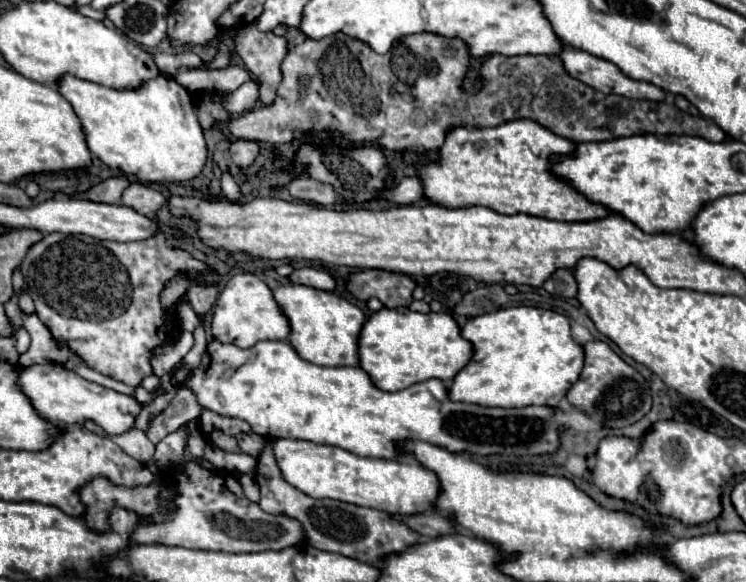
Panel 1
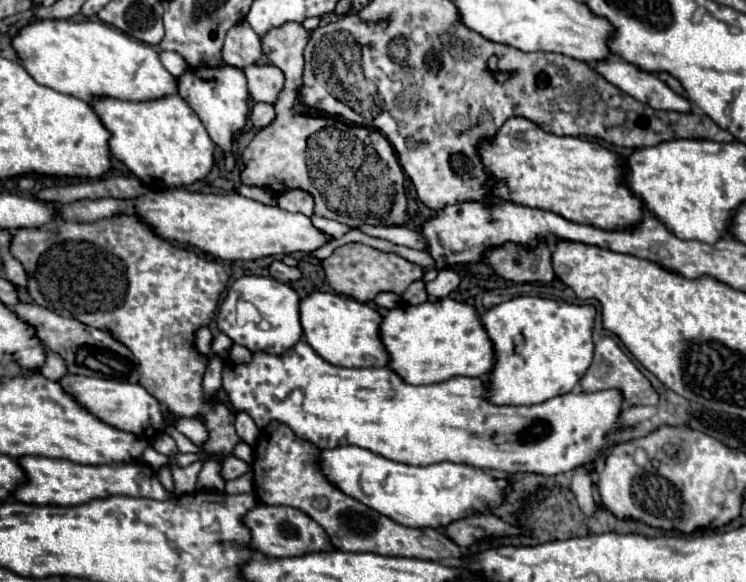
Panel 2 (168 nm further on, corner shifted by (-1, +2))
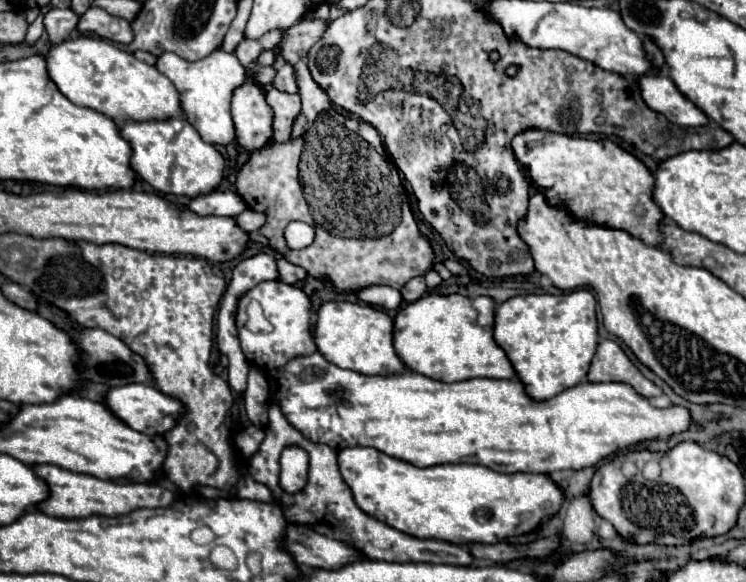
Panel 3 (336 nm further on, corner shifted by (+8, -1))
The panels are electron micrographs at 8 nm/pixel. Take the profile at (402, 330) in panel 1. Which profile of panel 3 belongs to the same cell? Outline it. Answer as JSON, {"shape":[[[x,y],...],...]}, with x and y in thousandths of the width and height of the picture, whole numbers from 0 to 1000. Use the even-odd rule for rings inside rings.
{"shape":[[[570,505],[567,512],[540,522],[527,546],[527,595],[543,632],[588,656],[615,656],[629,649],[688,649],[690,639],[677,605],[661,584],[661,515],[650,509],[626,512],[618,505]]]}

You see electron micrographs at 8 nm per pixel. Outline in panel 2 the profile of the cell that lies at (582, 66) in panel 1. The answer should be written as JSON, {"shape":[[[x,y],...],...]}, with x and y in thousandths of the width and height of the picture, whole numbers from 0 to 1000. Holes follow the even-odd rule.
{"shape":[[[823,98],[807,108],[799,108],[804,129],[810,129],[820,146],[834,153],[839,163],[887,191],[909,191],[922,194],[928,187],[925,174],[909,160],[903,160],[890,139],[885,139],[877,125],[861,122],[858,115]]]}

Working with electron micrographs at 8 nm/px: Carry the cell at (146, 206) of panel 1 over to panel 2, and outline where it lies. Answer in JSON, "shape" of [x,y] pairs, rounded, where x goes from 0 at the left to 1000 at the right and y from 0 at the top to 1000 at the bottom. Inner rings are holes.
{"shape":[[[155,369],[129,383],[72,380],[51,393],[24,393],[16,407],[13,435],[32,455],[32,466],[40,469],[38,503],[46,521],[83,545],[99,545],[115,558],[147,569],[180,607],[188,634],[188,662],[220,699],[225,699],[231,720],[260,716],[273,723],[279,758],[271,765],[271,775],[298,785],[295,813],[300,826],[324,820],[335,806],[330,792],[311,782],[314,768],[322,761],[314,741],[314,710],[298,689],[276,689],[273,682],[271,648],[276,641],[279,610],[268,610],[263,600],[263,572],[282,558],[292,531],[292,514],[306,490],[306,473],[292,448],[268,442],[260,431],[249,431],[228,414],[214,411],[188,376],[172,369]]]}

